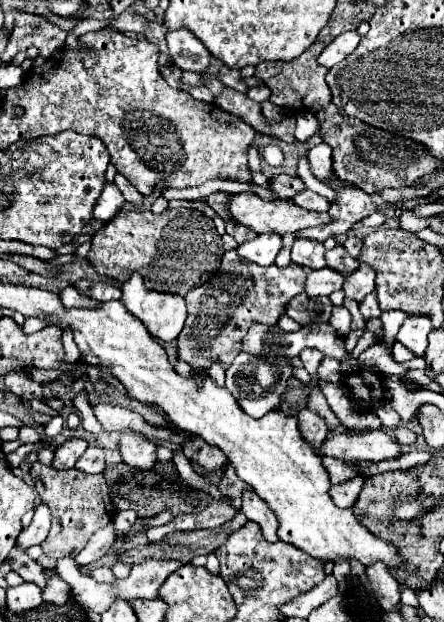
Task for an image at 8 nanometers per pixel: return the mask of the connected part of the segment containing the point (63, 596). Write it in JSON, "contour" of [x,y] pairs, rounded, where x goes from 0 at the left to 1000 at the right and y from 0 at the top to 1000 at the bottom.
{"contour":[[[99,916],[99,923],[104,923],[104,929],[108,929],[108,942],[104,942],[104,949],[95,952],[95,961],[99,961],[99,968],[113,968],[113,971],[131,971],[131,974],[144,974],[144,971],[153,971],[153,965],[158,965],[158,942],[153,939],[144,939],[131,926],[122,926],[113,916]]]}

